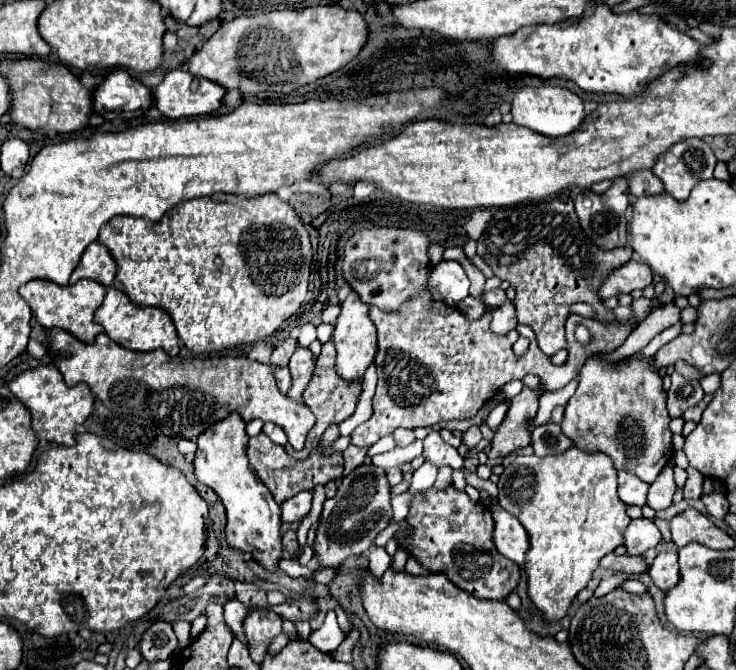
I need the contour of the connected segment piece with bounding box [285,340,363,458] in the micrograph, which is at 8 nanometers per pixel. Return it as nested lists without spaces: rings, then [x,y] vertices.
[[[329,340],[329,342],[323,344],[323,350],[321,350],[321,354],[319,354],[313,380],[309,382],[309,386],[307,386],[307,390],[305,390],[305,394],[303,394],[303,400],[305,400],[305,404],[309,406],[309,410],[315,414],[317,422],[315,422],[315,426],[311,428],[311,432],[309,432],[309,436],[307,436],[307,442],[305,442],[305,448],[303,448],[303,450],[295,452],[295,448],[293,448],[291,444],[285,446],[287,454],[293,456],[293,458],[305,458],[305,456],[309,456],[309,454],[317,448],[317,442],[319,442],[321,434],[325,432],[325,428],[327,428],[329,424],[333,424],[333,422],[339,424],[339,422],[343,422],[345,418],[349,418],[349,416],[355,412],[355,406],[357,406],[359,396],[361,396],[361,390],[363,390],[361,378],[345,382],[345,380],[337,374],[335,358],[337,358],[337,352],[335,352],[335,348],[333,348],[333,340]]]

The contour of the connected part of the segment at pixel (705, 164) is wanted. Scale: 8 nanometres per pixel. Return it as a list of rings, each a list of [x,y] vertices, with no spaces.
[[[689,138],[663,152],[653,166],[653,174],[663,182],[667,194],[685,200],[699,180],[713,178],[715,162],[713,150],[701,138]]]

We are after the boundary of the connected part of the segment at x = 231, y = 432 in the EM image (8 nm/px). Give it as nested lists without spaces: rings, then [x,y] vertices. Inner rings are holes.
[[[229,412],[225,420],[219,420],[217,424],[211,424],[209,430],[205,430],[197,438],[197,452],[195,452],[195,476],[199,482],[207,484],[215,490],[215,494],[221,498],[227,510],[227,542],[229,546],[249,552],[257,562],[261,562],[269,572],[275,570],[279,556],[281,556],[281,510],[279,504],[273,500],[273,494],[257,474],[251,470],[245,448],[247,448],[247,432],[245,432],[245,420],[237,416],[237,412]]]

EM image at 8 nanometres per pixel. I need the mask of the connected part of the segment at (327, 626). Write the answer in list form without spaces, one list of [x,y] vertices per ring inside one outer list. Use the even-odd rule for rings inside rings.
[[[329,610],[329,612],[327,612],[327,618],[325,618],[325,624],[311,634],[309,642],[311,642],[315,648],[319,648],[321,652],[335,652],[337,646],[343,642],[343,638],[345,638],[345,634],[343,634],[343,632],[339,630],[339,626],[337,626],[335,612]]]

